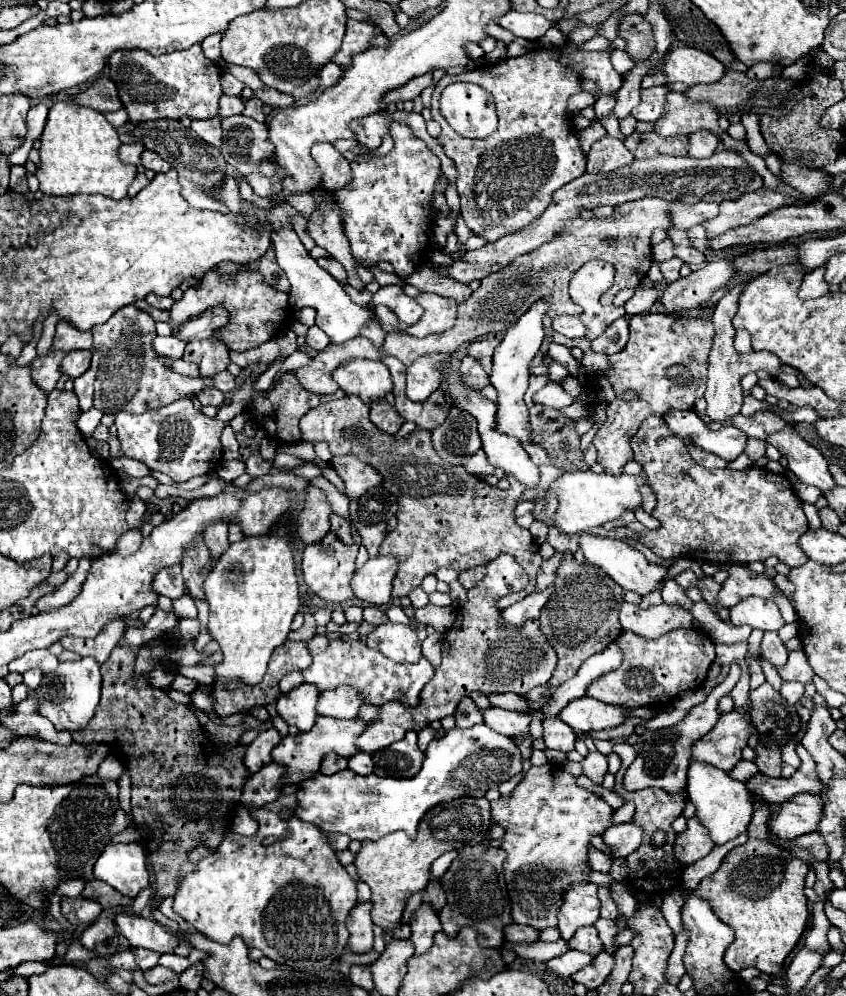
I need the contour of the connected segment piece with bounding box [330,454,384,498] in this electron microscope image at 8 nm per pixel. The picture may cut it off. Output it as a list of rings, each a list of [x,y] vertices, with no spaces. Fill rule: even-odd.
[[[346,454],[346,456],[334,456],[330,460],[330,466],[338,472],[338,476],[346,482],[346,496],[348,498],[360,498],[368,488],[380,486],[382,474],[362,460],[356,454]]]

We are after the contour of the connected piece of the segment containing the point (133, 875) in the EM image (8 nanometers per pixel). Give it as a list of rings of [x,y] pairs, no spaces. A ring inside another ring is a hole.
[[[136,842],[108,844],[98,864],[94,864],[94,878],[134,898],[142,888],[148,888],[146,852]]]

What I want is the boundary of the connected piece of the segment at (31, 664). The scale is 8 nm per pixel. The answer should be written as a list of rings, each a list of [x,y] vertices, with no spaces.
[[[30,650],[26,652],[22,658],[16,658],[8,664],[8,670],[10,672],[18,672],[18,674],[24,674],[26,670],[32,670],[32,668],[40,668],[44,674],[50,672],[50,670],[56,670],[60,664],[60,660],[50,654],[48,650]]]

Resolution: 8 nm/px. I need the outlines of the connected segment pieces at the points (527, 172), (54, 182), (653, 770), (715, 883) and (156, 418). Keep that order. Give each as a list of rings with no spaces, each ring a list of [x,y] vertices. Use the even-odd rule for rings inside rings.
[[[576,22],[572,32],[568,32],[568,36],[566,36],[568,38],[566,48],[552,50],[552,52],[550,50],[530,50],[524,56],[506,58],[500,64],[486,64],[486,66],[474,68],[474,70],[458,74],[458,76],[444,76],[438,82],[438,86],[432,94],[432,104],[430,104],[432,120],[436,120],[442,126],[438,142],[442,144],[446,156],[452,158],[458,168],[456,190],[460,194],[460,210],[462,210],[460,216],[466,220],[468,228],[474,234],[484,236],[492,242],[510,232],[516,232],[518,228],[524,228],[524,224],[530,224],[530,220],[534,220],[534,216],[538,216],[538,212],[542,212],[542,208],[546,208],[546,204],[550,204],[550,196],[560,186],[586,174],[586,154],[582,150],[582,144],[578,140],[574,126],[570,126],[570,120],[566,116],[568,98],[572,94],[582,92],[584,90],[582,84],[586,80],[592,80],[596,84],[596,90],[592,92],[596,98],[600,98],[602,94],[616,94],[622,86],[622,76],[614,70],[608,52],[586,52],[582,48],[574,50],[574,46],[580,46],[586,40],[598,36],[600,28],[602,26],[586,26],[584,22]],[[452,82],[480,84],[484,90],[488,90],[494,96],[496,114],[498,114],[500,122],[498,122],[498,130],[492,136],[488,136],[484,140],[464,140],[438,114],[440,92]]]
[[[64,96],[52,104],[40,142],[40,166],[36,178],[40,180],[40,190],[44,194],[102,194],[122,200],[136,176],[134,164],[126,164],[118,156],[122,142],[116,128],[102,112],[76,104],[74,96]]]
[[[732,662],[732,664],[730,664],[728,678],[726,678],[724,682],[720,682],[720,684],[708,694],[708,698],[706,698],[702,704],[694,706],[682,722],[678,722],[678,724],[674,724],[674,726],[670,726],[670,728],[654,730],[654,732],[646,730],[644,734],[638,736],[638,742],[634,744],[638,756],[636,756],[636,760],[630,764],[630,768],[628,768],[626,774],[624,774],[624,784],[626,784],[626,788],[638,790],[638,788],[644,788],[644,786],[658,786],[658,788],[666,790],[666,792],[672,794],[672,796],[674,796],[676,792],[678,792],[678,794],[684,792],[684,786],[686,786],[686,782],[684,782],[684,778],[686,778],[686,764],[690,764],[692,746],[694,746],[696,740],[704,738],[704,736],[716,726],[716,722],[720,720],[718,700],[720,700],[722,696],[726,696],[726,694],[734,688],[734,684],[740,680],[740,672],[742,672],[742,670],[740,670],[740,664],[738,664],[738,662]]]
[[[748,838],[746,844],[730,850],[720,868],[698,884],[716,916],[736,930],[736,938],[724,954],[724,962],[732,972],[754,966],[764,974],[778,974],[786,956],[794,950],[808,922],[808,898],[804,894],[804,878],[808,864],[780,850],[768,840]],[[742,892],[762,894],[760,898],[744,896]]]
[[[182,398],[158,410],[148,410],[144,414],[118,412],[114,424],[118,428],[118,440],[122,446],[120,450],[124,456],[140,460],[152,470],[164,472],[174,482],[204,476],[212,472],[222,458],[220,434],[224,422],[204,416],[194,408],[192,400],[188,398]]]

